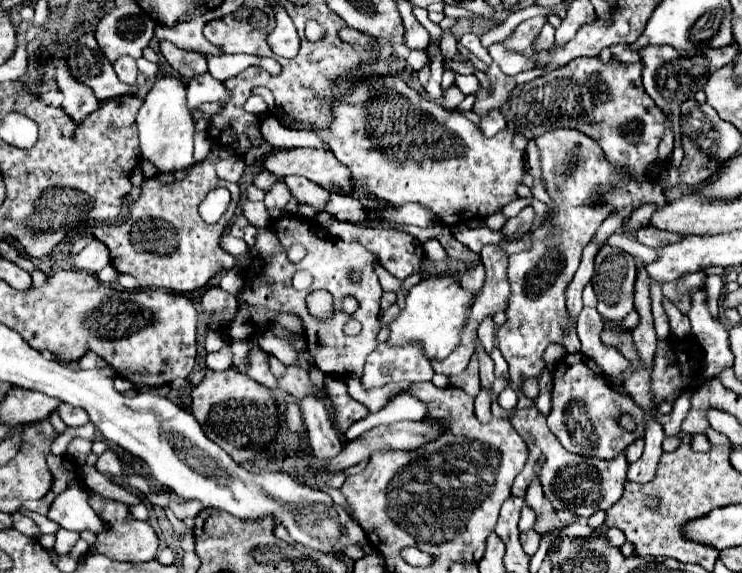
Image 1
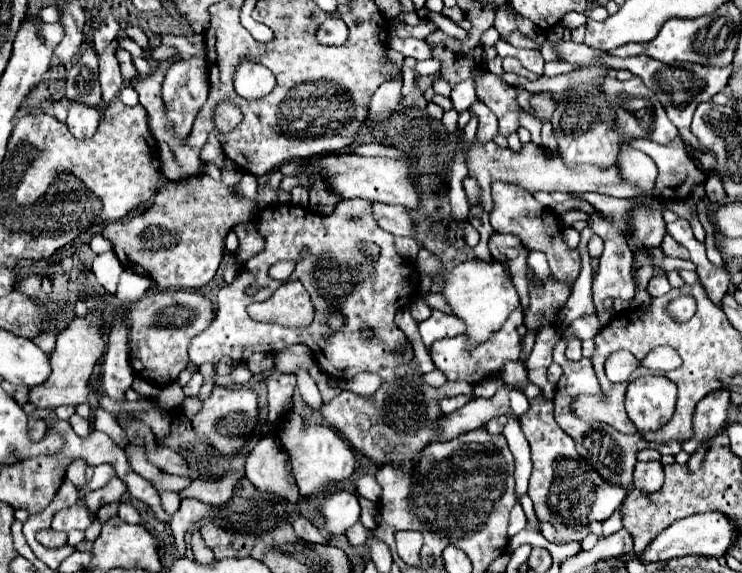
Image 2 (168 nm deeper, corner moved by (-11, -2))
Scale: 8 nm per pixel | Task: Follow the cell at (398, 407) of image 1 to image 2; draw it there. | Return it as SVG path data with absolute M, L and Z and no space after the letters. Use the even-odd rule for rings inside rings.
M454 396L454 398L444 398L440 400L440 408L444 414L452 414L454 410L458 410L462 404L468 404L472 400L472 396Z

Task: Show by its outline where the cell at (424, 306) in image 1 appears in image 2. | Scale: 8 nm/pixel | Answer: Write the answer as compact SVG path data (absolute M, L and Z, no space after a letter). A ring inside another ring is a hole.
M468 260L458 264L450 276L446 276L442 294L446 296L448 304L452 306L454 314L462 318L468 326L466 336L470 338L470 346L488 340L496 330L500 330L506 322L506 318L520 306L520 296L506 274L504 266L496 260L484 262L484 260Z

